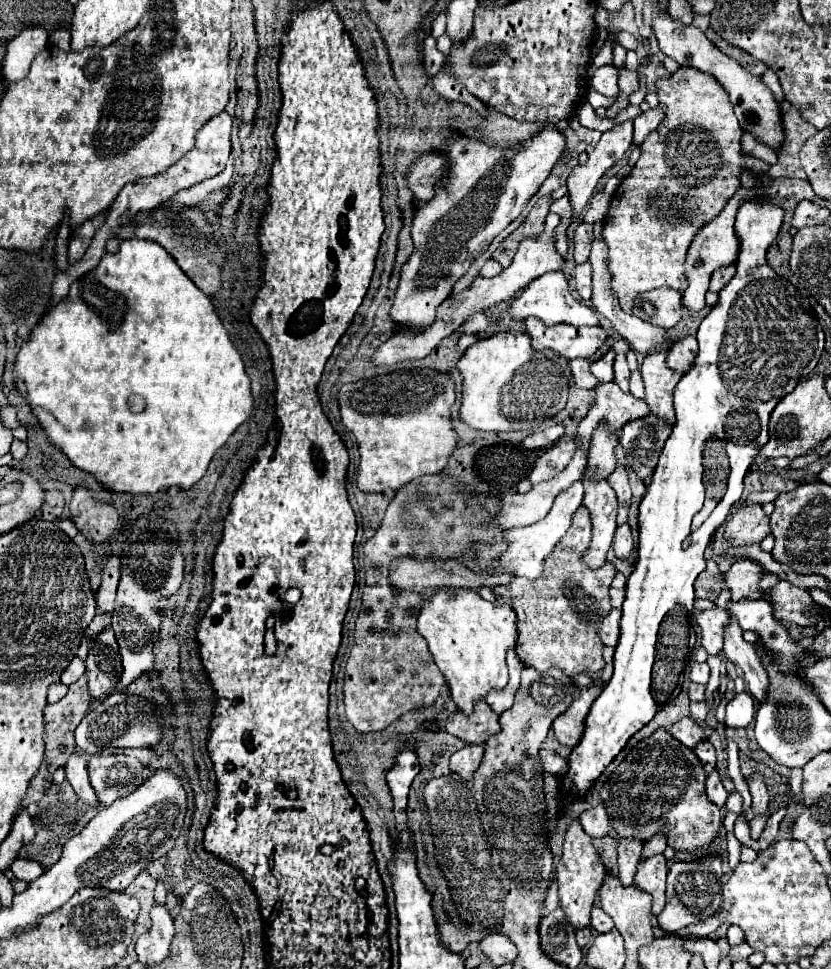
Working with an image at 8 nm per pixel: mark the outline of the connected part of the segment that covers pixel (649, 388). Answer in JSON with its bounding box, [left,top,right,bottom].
[640,351,682,425]

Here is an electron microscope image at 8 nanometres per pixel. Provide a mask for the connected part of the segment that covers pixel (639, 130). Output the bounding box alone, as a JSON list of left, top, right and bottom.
[632,107,664,147]

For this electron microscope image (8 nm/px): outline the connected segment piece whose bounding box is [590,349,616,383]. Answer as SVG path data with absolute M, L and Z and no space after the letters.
M610 349L600 359L590 363L590 369L592 369L592 373L596 375L598 381L602 381L602 383L612 381L612 361L614 361L614 357L616 357L616 353Z

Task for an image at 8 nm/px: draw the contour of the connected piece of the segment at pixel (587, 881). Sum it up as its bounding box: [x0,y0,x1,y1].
[556,819,606,929]

